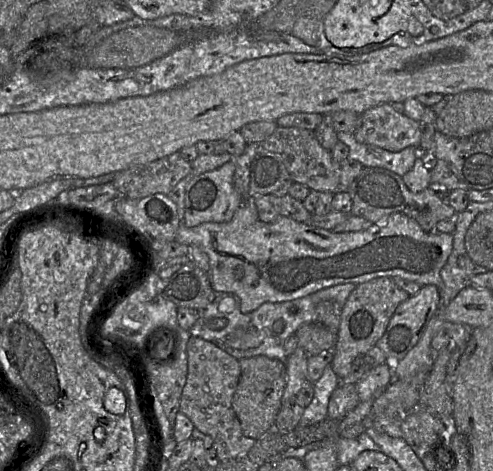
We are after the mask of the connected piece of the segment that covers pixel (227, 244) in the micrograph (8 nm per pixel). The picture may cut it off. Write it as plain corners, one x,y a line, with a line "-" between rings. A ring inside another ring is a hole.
192,170
168,194
177,205
179,217
179,227
174,240
188,246
197,245
206,252
209,257
209,278
212,289
215,292
226,292
237,296
242,313
250,313
263,303
291,301
334,285
342,283
358,285
378,277
401,277
421,286
435,285
441,294
443,281
440,271
453,249
451,233
425,232
417,221
400,212
389,215
382,223
375,223
363,231
355,232
338,233
284,216
279,216
272,223
265,223
259,219
252,199
239,206
228,222
206,222
189,228
183,221
185,191
194,176

